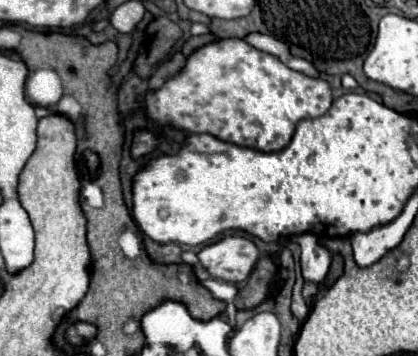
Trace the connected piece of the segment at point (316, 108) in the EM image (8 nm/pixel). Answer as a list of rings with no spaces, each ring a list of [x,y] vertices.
[[[229,38],[194,50],[176,76],[170,76],[158,90],[146,92],[144,102],[154,126],[212,134],[236,146],[278,152],[292,140],[298,120],[322,116],[330,108],[332,88],[326,80],[296,72],[242,39]]]

